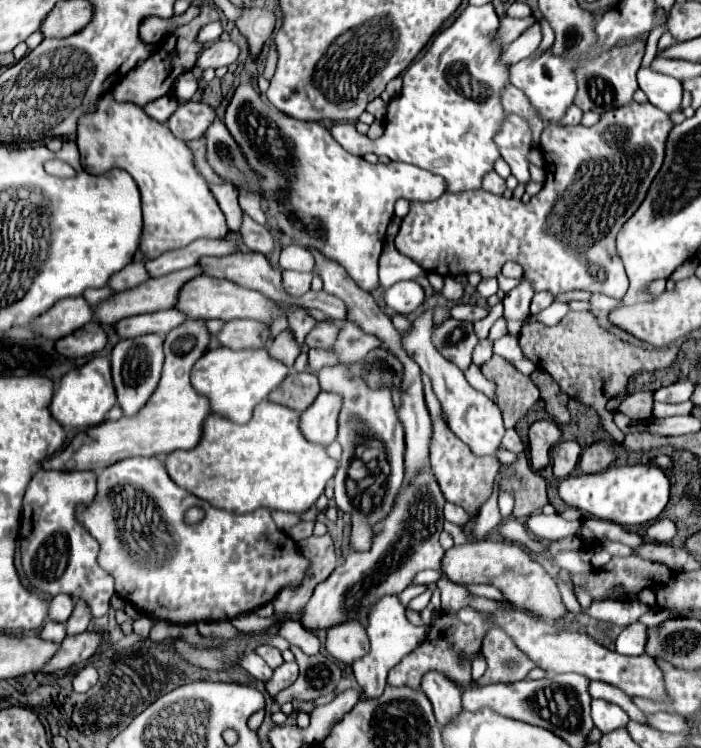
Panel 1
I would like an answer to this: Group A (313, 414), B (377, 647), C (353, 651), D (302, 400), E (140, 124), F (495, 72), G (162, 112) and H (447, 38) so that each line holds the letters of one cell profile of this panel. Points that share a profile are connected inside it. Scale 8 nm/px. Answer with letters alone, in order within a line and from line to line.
A
B
C
D
E
F H
G

